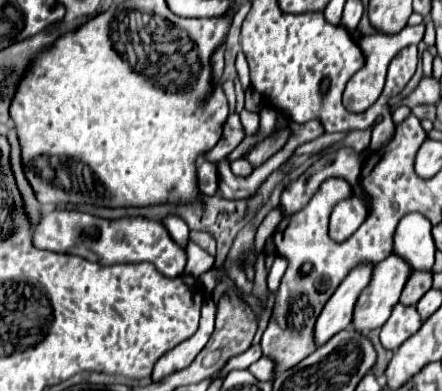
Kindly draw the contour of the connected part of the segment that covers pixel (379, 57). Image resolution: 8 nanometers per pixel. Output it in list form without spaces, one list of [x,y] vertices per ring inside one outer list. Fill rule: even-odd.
[[[425,22],[417,24],[417,26],[405,26],[399,34],[371,34],[371,36],[361,36],[357,40],[361,52],[365,54],[367,62],[363,64],[363,68],[359,72],[355,72],[351,76],[351,80],[347,82],[347,88],[345,88],[345,94],[343,94],[343,104],[347,110],[351,112],[363,112],[367,110],[380,94],[385,85],[386,74],[389,66],[389,62],[397,56],[399,50],[403,50],[405,46],[409,44],[419,44],[423,40],[423,34],[425,34]]]

